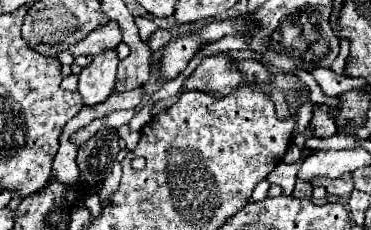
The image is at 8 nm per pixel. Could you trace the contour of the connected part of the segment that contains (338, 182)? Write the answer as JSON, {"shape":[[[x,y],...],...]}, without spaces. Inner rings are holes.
{"shape":[[[343,174],[341,178],[335,178],[335,180],[331,180],[331,178],[313,178],[311,186],[323,186],[329,194],[345,198],[353,192],[353,176]]]}

